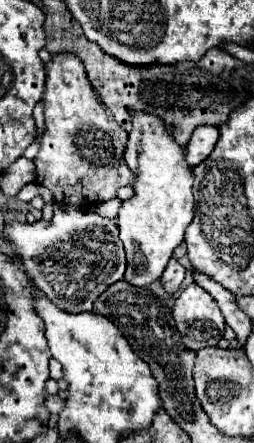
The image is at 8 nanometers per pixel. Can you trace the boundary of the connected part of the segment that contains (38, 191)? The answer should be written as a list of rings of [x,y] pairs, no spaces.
[[[28,183],[28,185],[24,185],[22,191],[18,193],[18,199],[20,199],[20,201],[32,201],[34,197],[42,197],[46,203],[54,203],[52,193],[50,193],[46,187],[38,187],[36,183]]]

